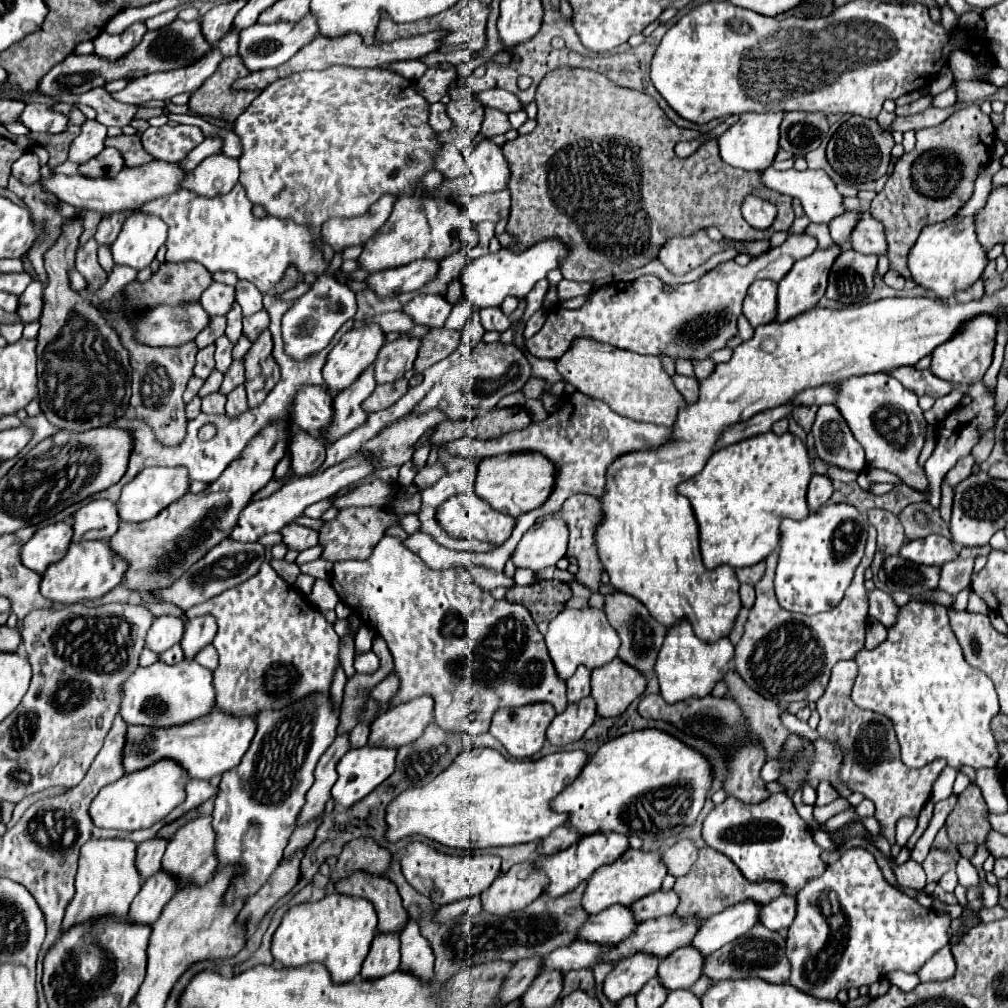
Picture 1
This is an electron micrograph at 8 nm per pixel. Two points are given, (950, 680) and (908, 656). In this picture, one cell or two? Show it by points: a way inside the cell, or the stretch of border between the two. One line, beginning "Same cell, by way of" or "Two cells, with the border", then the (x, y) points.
Same cell, by way of (924, 676)

